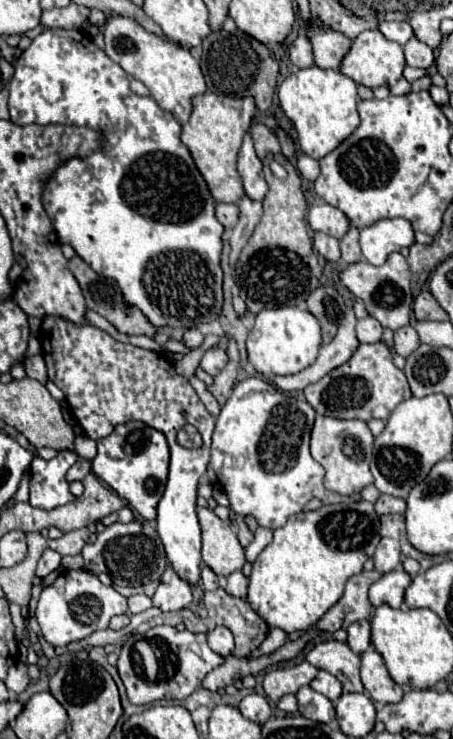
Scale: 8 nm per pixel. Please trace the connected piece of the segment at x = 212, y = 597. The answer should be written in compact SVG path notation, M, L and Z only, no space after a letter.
M220 587L214 593L204 591L204 603L208 609L208 629L224 625L236 633L236 647L232 653L252 653L266 639L266 621L240 597L234 597Z

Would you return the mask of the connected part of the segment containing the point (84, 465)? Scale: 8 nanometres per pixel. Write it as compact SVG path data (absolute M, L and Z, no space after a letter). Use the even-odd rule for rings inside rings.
M78 459L72 467L70 467L70 471L68 471L68 475L66 475L66 479L72 483L72 481L82 481L88 473L92 471L92 461L88 461L88 459Z

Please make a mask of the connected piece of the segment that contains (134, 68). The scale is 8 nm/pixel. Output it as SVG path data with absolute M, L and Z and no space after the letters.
M112 17L110 21L106 21L104 43L106 43L104 47L106 55L112 61L116 61L130 77L142 81L162 109L170 111L178 119L178 123L188 121L192 113L192 97L206 91L200 65L190 55L188 47L170 39L162 39L160 35L148 33L134 19L126 17Z

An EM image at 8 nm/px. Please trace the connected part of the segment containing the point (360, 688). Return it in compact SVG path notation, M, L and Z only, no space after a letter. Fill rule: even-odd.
M324 641L318 643L308 655L306 661L316 669L324 669L332 673L344 687L344 691L364 693L364 685L360 681L360 657L348 647L348 643L340 641Z

